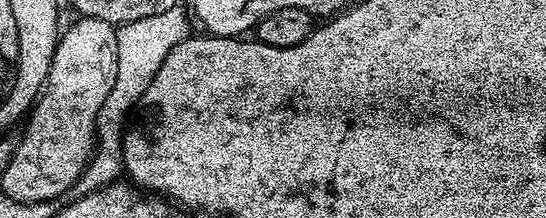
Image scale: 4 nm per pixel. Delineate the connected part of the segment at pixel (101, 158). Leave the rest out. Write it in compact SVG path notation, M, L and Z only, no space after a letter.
M149 17L132 21L134 29L126 29L123 25L117 26L122 32L122 65L117 65L116 82L112 91L104 99L104 104L97 112L95 133L94 156L90 158L84 172L78 177L73 187L75 196L90 194L94 190L102 189L116 181L125 168L123 163L123 139L127 124L126 113L141 102L143 93L148 89L155 78L150 69L158 72L161 63L167 58L168 50L158 49L158 53L150 53L154 49L154 41L146 41L146 37L138 37L142 33L142 25L150 25Z

